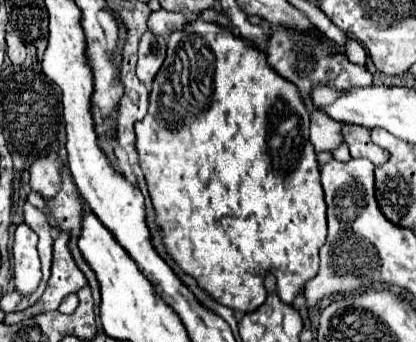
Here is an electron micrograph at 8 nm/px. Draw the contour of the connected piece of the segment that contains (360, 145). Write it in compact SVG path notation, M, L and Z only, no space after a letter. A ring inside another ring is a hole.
M349 124L349 126L341 128L341 136L343 136L345 144L349 146L353 158L367 158L375 166L381 166L383 160L389 158L389 152L385 152L381 146L371 142L369 130L365 130L365 128L357 128L357 126Z

